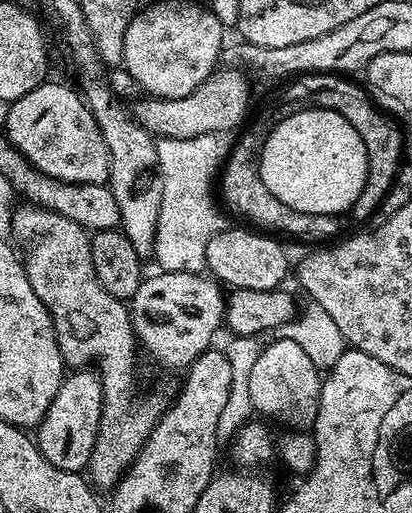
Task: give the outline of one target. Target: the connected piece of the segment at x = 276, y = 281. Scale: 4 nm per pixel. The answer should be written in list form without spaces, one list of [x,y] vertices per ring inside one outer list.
[[[229,227],[211,239],[207,247],[206,269],[231,290],[268,291],[279,288],[286,277],[286,253],[278,242],[281,240],[250,227],[241,228]]]

